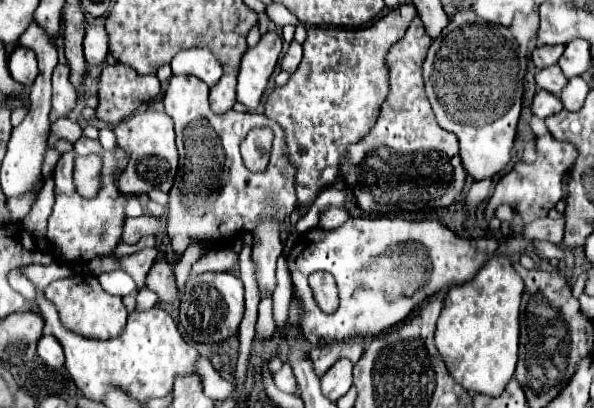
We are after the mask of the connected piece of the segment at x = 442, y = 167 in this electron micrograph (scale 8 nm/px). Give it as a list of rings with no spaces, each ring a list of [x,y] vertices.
[[[414,18],[406,30],[406,36],[396,42],[388,52],[390,66],[390,94],[382,104],[380,118],[376,126],[358,142],[348,148],[350,158],[342,166],[342,178],[352,188],[358,206],[372,216],[394,216],[408,220],[428,220],[434,214],[434,208],[450,206],[462,192],[464,186],[464,166],[458,156],[458,140],[448,130],[442,130],[434,118],[430,102],[424,92],[422,80],[422,62],[430,48],[430,36],[426,34],[420,18]]]

